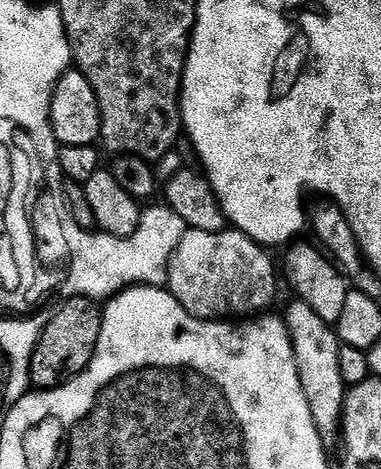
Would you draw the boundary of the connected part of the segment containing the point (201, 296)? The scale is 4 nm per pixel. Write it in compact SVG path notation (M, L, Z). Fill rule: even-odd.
M228 227L223 232L215 233L214 231L200 231L188 229L184 238L178 243L178 247L172 256L172 262L168 264L168 284L166 286L168 292L174 295L174 299L178 299L178 303L182 303L182 307L192 317L196 317L199 321L219 321L221 319L248 319L253 315L263 314L272 305L272 300L276 297L276 275L278 279L278 269L272 266L272 261L268 258L269 250L263 245L258 245L247 237L246 234L237 231L235 228Z

